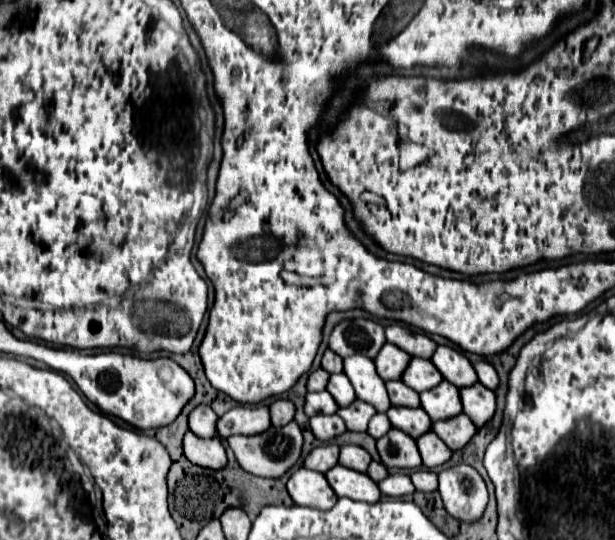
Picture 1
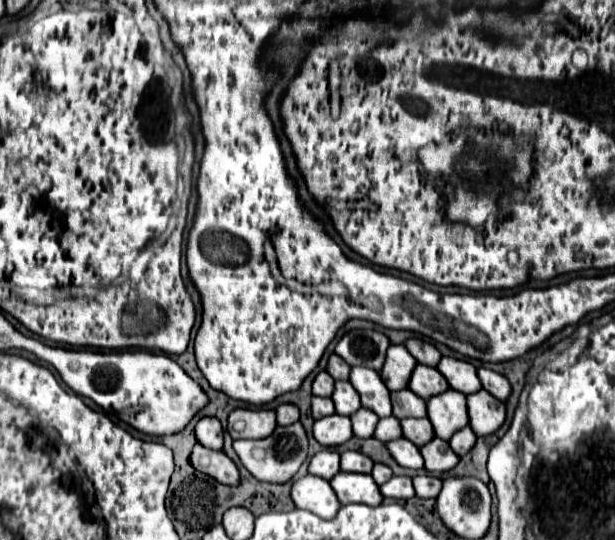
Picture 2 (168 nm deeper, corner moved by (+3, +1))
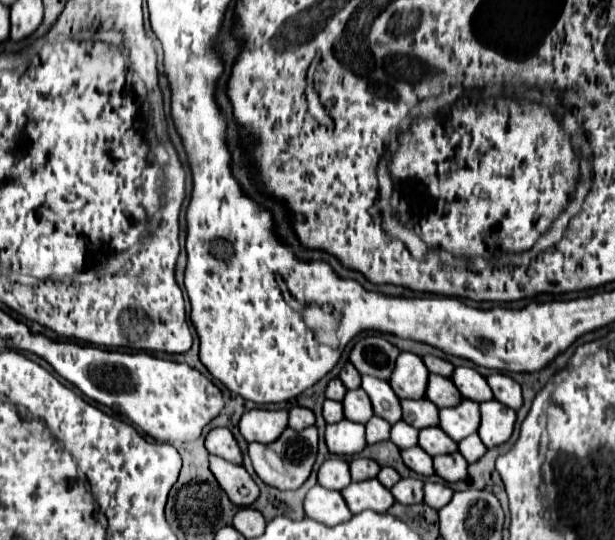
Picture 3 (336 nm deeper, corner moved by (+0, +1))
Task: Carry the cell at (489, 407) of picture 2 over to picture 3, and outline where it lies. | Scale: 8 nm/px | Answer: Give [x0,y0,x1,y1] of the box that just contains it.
[479,401,515,447]

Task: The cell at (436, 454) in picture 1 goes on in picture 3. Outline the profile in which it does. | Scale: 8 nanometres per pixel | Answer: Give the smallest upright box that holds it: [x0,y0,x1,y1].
[433,451,467,483]

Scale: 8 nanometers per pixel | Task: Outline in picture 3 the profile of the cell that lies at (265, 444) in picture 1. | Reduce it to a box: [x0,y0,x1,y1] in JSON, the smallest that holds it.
[247,427,317,489]

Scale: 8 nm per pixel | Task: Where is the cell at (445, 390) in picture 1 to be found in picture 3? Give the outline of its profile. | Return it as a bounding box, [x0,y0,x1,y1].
[439,399,479,441]

